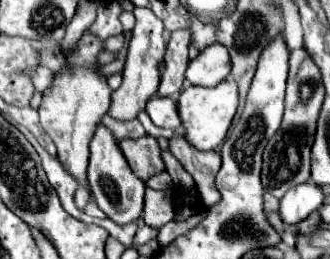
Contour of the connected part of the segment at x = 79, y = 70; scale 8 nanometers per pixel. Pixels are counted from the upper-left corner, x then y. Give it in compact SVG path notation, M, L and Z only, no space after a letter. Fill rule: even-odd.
M85 33L79 41L77 51L65 55L67 61L73 65L73 69L55 75L51 69L39 67L33 73L35 91L39 91L43 95L47 89L51 89L51 93L47 93L47 97L43 97L41 107L39 107L41 127L57 145L57 157L63 161L63 165L67 165L67 169L71 169L75 173L75 177L79 177L79 183L83 187L87 187L89 143L97 129L97 123L107 113L109 103L111 103L111 89L107 85L107 77L97 73L97 63L95 63L97 55L101 51L103 51L103 41L95 41L95 37L87 37L87 33ZM53 77L55 77L55 87L51 87Z

